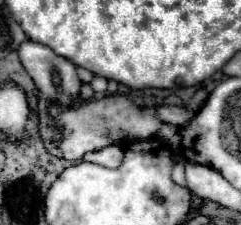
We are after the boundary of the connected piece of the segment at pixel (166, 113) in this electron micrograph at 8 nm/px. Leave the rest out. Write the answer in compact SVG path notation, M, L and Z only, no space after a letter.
M157 107L153 113L157 113L157 117L161 117L163 123L171 123L177 127L189 123L195 117L193 111L187 111L183 107Z

